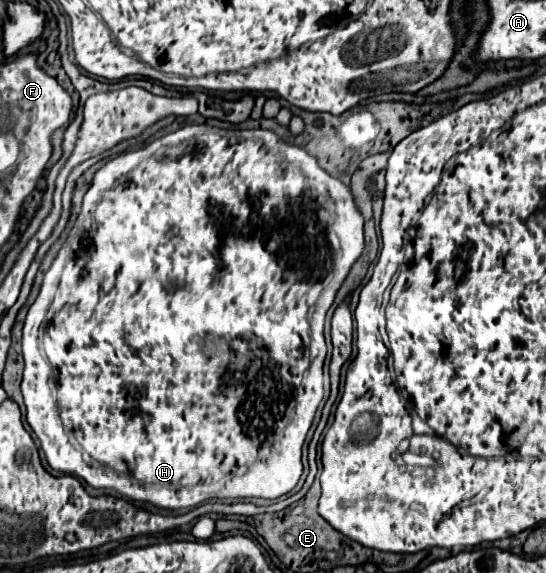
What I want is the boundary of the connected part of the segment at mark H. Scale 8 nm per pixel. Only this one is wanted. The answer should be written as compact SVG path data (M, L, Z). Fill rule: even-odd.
M192 124L192 126L180 128L172 132L172 134L180 134L178 136L180 140L176 138L176 140L170 142L170 134L166 134L162 138L154 140L154 144L128 149L124 154L108 160L94 174L92 186L90 186L90 190L84 196L82 212L78 216L72 232L68 234L62 250L60 250L60 256L54 258L52 266L44 274L44 284L42 284L40 296L30 306L22 329L22 354L24 354L26 366L24 366L24 378L22 378L20 388L22 394L24 394L24 404L26 404L26 420L28 420L30 428L34 430L34 434L38 436L40 446L42 446L42 450L46 454L46 460L48 460L50 468L58 470L58 472L64 472L64 474L78 476L78 478L86 480L88 484L92 484L92 488L112 489L124 498L136 502L150 502L150 504L154 504L158 508L168 508L168 510L194 508L194 506L210 500L219 500L230 504L239 501L249 501L258 505L258 499L260 498L261 502L272 503L286 494L293 493L294 489L292 490L292 488L298 484L298 480L302 476L302 462L300 462L300 458L302 458L302 444L305 442L306 432L312 426L314 414L316 414L318 404L322 402L324 394L324 388L322 388L322 384L324 384L323 366L326 352L328 352L326 350L326 342L324 342L324 320L326 320L326 312L332 306L334 296L340 290L344 278L348 276L350 268L354 266L354 262L364 252L364 218L362 218L362 214L360 214L360 210L358 210L358 206L354 202L350 186L342 184L340 180L332 178L326 170L322 170L318 166L318 160L314 156L310 156L304 148L288 144L286 140L282 140L272 130L262 130L262 128L258 128L258 130L220 130L220 128L210 128L206 124ZM322 188L328 188L328 194L322 194ZM66 414L68 414L68 422L74 422L74 418L80 418L80 424L64 424L64 416ZM74 442L78 442L82 450L78 450L74 446Z

